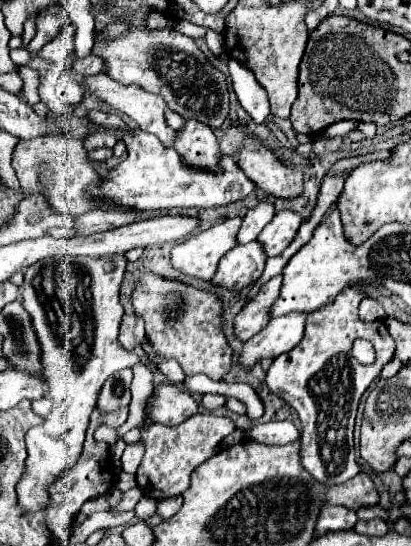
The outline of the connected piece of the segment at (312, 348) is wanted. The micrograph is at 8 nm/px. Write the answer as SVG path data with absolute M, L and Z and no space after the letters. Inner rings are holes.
M348 287L342 293L336 295L336 299L308 315L306 321L306 335L304 339L288 353L276 357L272 365L266 371L266 385L270 387L272 393L280 395L292 409L296 409L300 421L302 421L302 463L308 473L314 475L314 479L320 479L322 483L334 485L334 483L344 483L352 479L354 475L360 473L360 465L356 463L356 453L354 453L354 419L356 419L356 409L362 393L366 387L380 375L380 369L394 357L394 339L390 337L384 321L374 321L374 323L364 323L358 317L358 303L366 295L360 293L356 287ZM354 339L368 339L372 341L376 349L376 361L372 365L360 365L356 359L352 359L350 349Z

